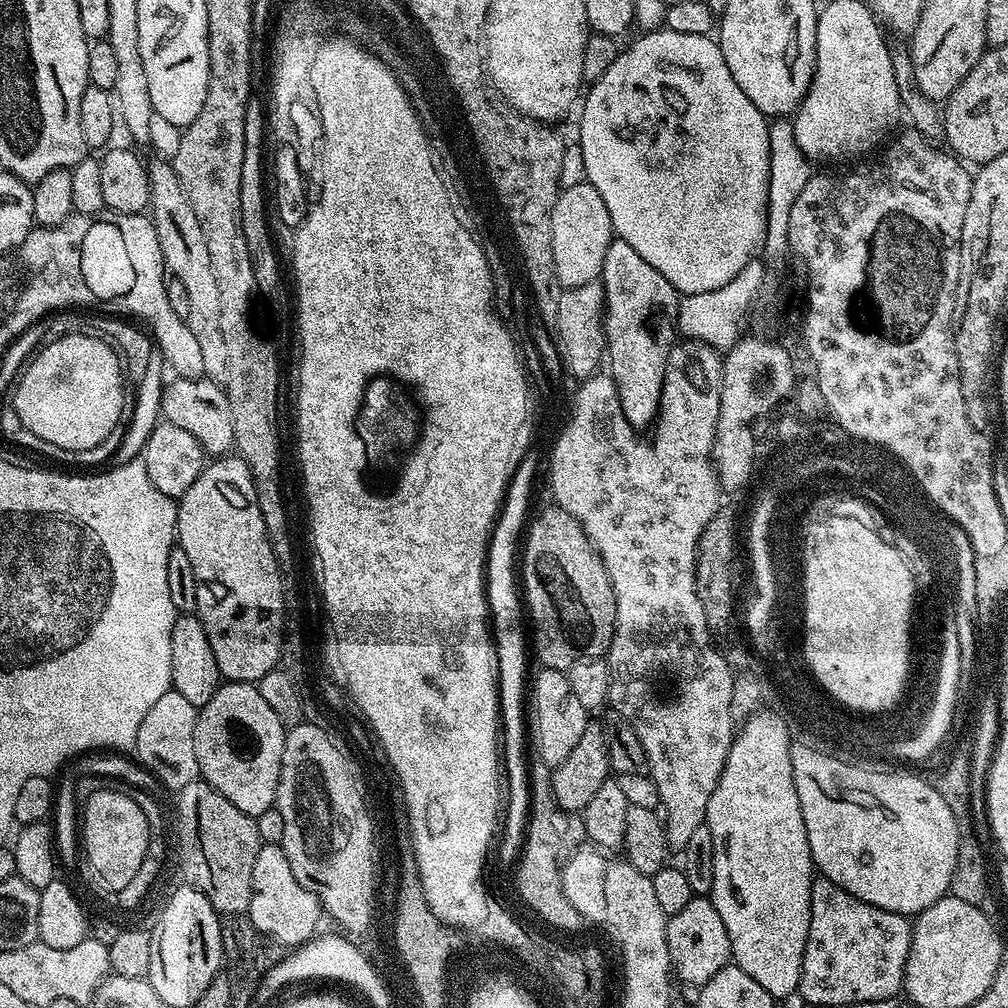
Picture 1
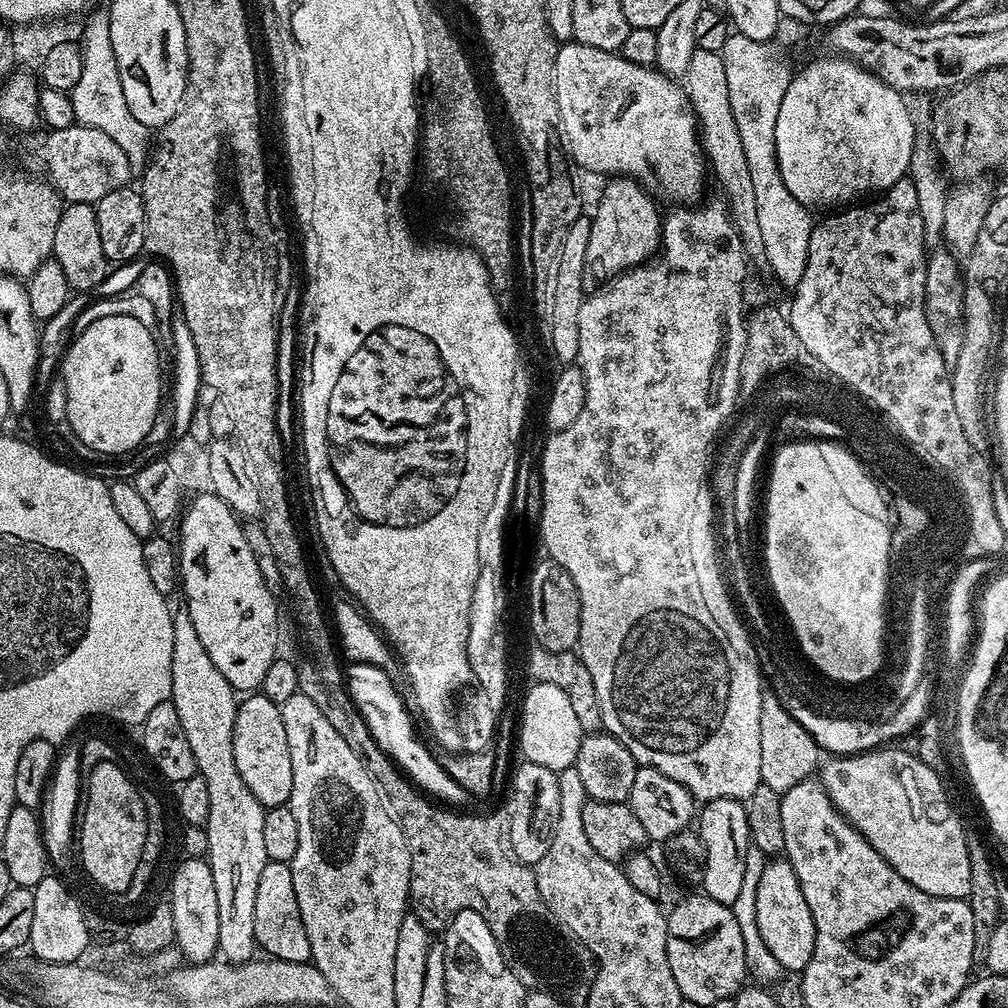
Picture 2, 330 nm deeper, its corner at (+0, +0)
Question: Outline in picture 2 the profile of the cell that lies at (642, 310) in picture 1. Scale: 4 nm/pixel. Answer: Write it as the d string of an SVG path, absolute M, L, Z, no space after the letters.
M612 178L607 182L596 204L596 213L590 216L590 243L586 246L584 263L589 281L607 281L629 268L649 263L659 253L662 243L662 212L656 209L652 193L635 178Z

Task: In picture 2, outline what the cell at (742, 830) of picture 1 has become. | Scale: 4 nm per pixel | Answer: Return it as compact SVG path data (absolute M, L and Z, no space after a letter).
M786 858L769 859L762 870L762 878L758 881L758 934L762 934L762 942L774 958L789 973L803 973L814 954L816 931L814 918L810 914L810 906L806 906L806 898L802 894L802 886L798 886L798 874L794 874L794 866Z

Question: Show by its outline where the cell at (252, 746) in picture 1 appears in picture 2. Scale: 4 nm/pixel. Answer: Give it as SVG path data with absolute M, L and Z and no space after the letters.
M262 694L245 695L239 701L234 718L233 750L238 773L250 788L250 792L254 794L254 798L263 804L265 809L287 805L290 790L294 786L294 769L290 766L290 746L286 742L286 726L282 726L280 705Z

